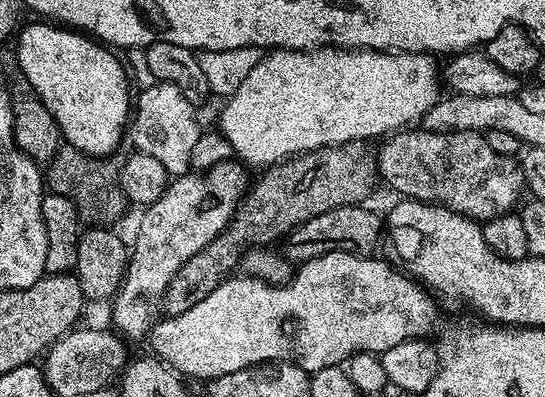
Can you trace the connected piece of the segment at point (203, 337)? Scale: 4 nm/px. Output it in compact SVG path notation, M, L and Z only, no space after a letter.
M335 250L334 252L326 252L317 258L311 258L309 262L303 263L287 282L279 284L263 282L260 278L251 276L239 276L240 278L229 276L224 279L222 284L218 284L218 288L214 288L214 292L210 292L210 296L206 296L206 300L201 300L198 304L194 304L194 308L186 308L186 312L175 316L161 317L156 325L153 326L150 335L150 343L152 342L151 353L159 358L165 366L171 366L178 375L186 376L186 374L189 374L192 378L204 378L203 380L211 380L218 376L226 376L230 372L246 370L249 366L279 364L281 362L294 364L311 376L327 366L339 366L347 363L348 359L357 352L379 355L382 350L380 338L388 338L387 340L427 339L429 336L432 336L428 334L434 333L436 325L440 322L440 310L436 307L437 299L430 296L429 291L416 279L408 277L407 274L397 269L391 261L388 262L383 262L380 256L365 256Z

